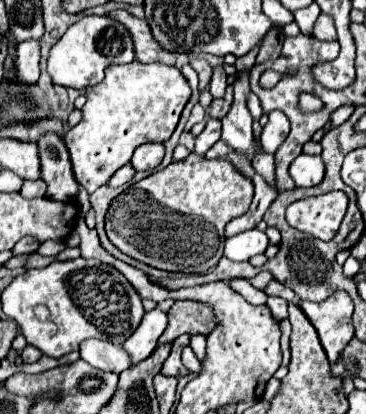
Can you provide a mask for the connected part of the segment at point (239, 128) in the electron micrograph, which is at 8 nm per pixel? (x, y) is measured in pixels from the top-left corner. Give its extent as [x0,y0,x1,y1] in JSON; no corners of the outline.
[222,72,258,158]

